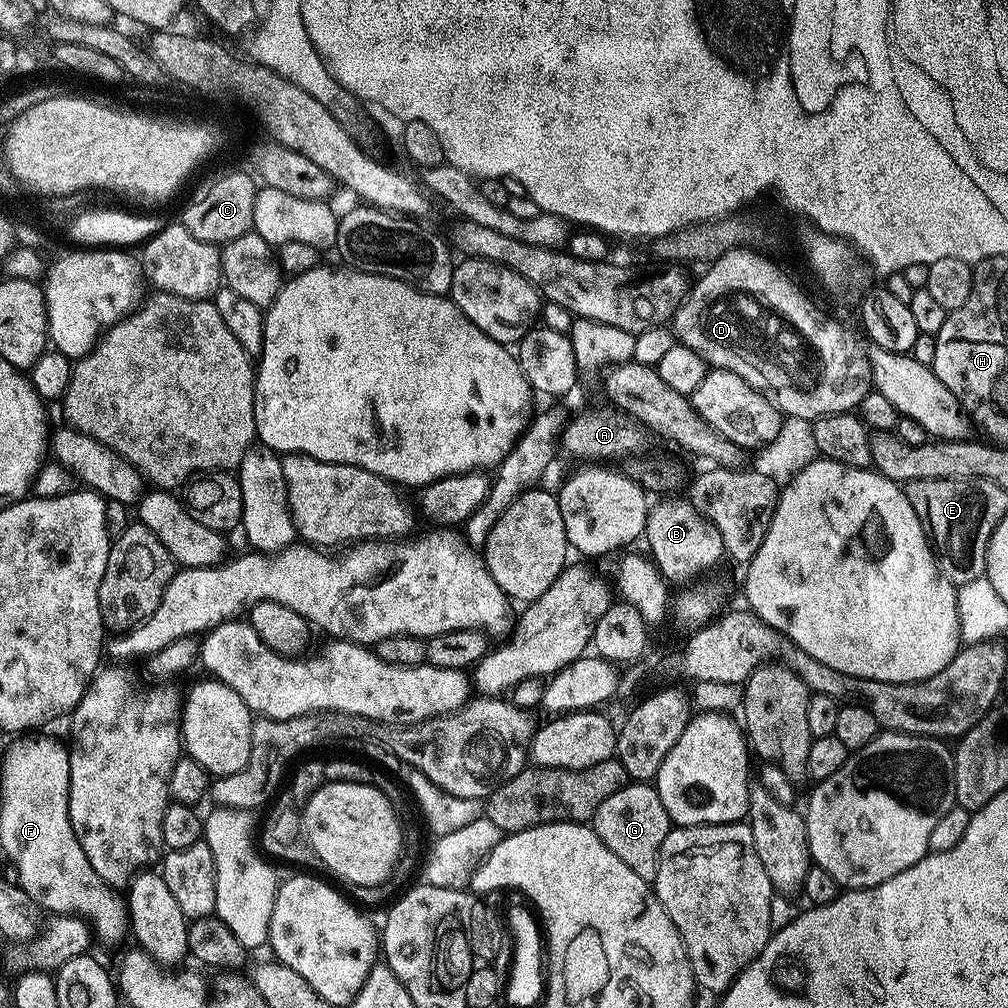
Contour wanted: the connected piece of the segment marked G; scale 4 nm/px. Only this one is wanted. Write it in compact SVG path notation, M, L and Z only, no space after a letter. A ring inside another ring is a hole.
M629 782L618 794L610 794L602 806L592 815L591 827L596 829L598 838L606 842L638 878L652 882L658 874L658 862L662 842L666 842L666 834L670 831L670 821L666 814L666 806L662 806L662 798L655 787L648 782Z

